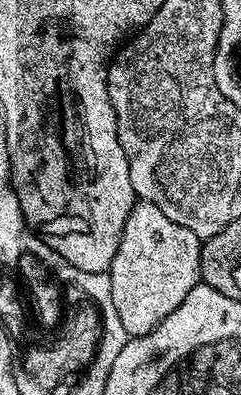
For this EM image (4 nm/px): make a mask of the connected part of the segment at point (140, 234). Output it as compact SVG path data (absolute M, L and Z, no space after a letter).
M139 200L133 206L129 218L125 218L125 228L121 230L121 242L117 246L117 254L113 254L113 262L109 269L111 278L111 293L113 294L113 307L121 317L121 326L125 326L128 337L144 336L149 334L181 302L185 302L185 294L193 290L195 284L200 283L199 249L201 241L193 230L185 230L185 226L177 226L177 222L165 218L161 210L150 200Z

